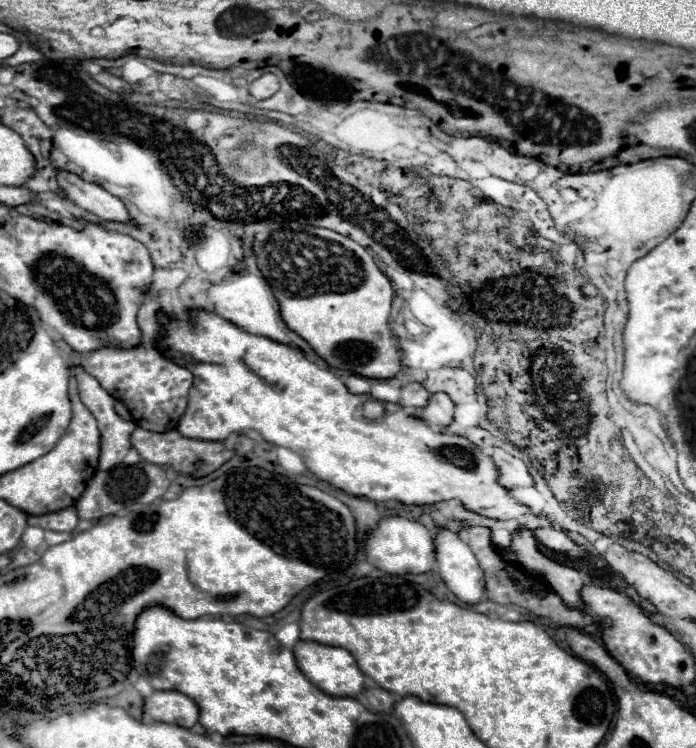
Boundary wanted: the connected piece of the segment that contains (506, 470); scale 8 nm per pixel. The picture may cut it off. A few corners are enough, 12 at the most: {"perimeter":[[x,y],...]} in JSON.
{"perimeter":[[501,448],[491,458],[499,468],[499,482],[531,486],[527,466]]}

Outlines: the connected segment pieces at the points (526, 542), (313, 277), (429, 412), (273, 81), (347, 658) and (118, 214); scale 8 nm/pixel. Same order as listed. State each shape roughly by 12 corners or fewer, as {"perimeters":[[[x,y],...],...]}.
{"perimeters":[[[513,530],[503,554],[581,606],[581,572],[547,554],[531,530]],[[265,220],[257,266],[329,364],[393,378],[393,288],[371,252]],[[447,394],[431,396],[427,408],[415,418],[437,428],[447,428],[453,420],[453,402]],[[263,74],[249,86],[257,100],[273,96],[279,90],[275,74]],[[297,640],[299,670],[331,696],[357,696],[363,672],[345,648]],[[57,170],[71,202],[103,220],[129,220],[125,204],[99,184]]]}

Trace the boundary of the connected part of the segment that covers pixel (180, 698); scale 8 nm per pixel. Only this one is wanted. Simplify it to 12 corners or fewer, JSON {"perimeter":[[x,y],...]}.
{"perimeter":[[177,690],[153,692],[143,714],[193,728],[197,704]]}

